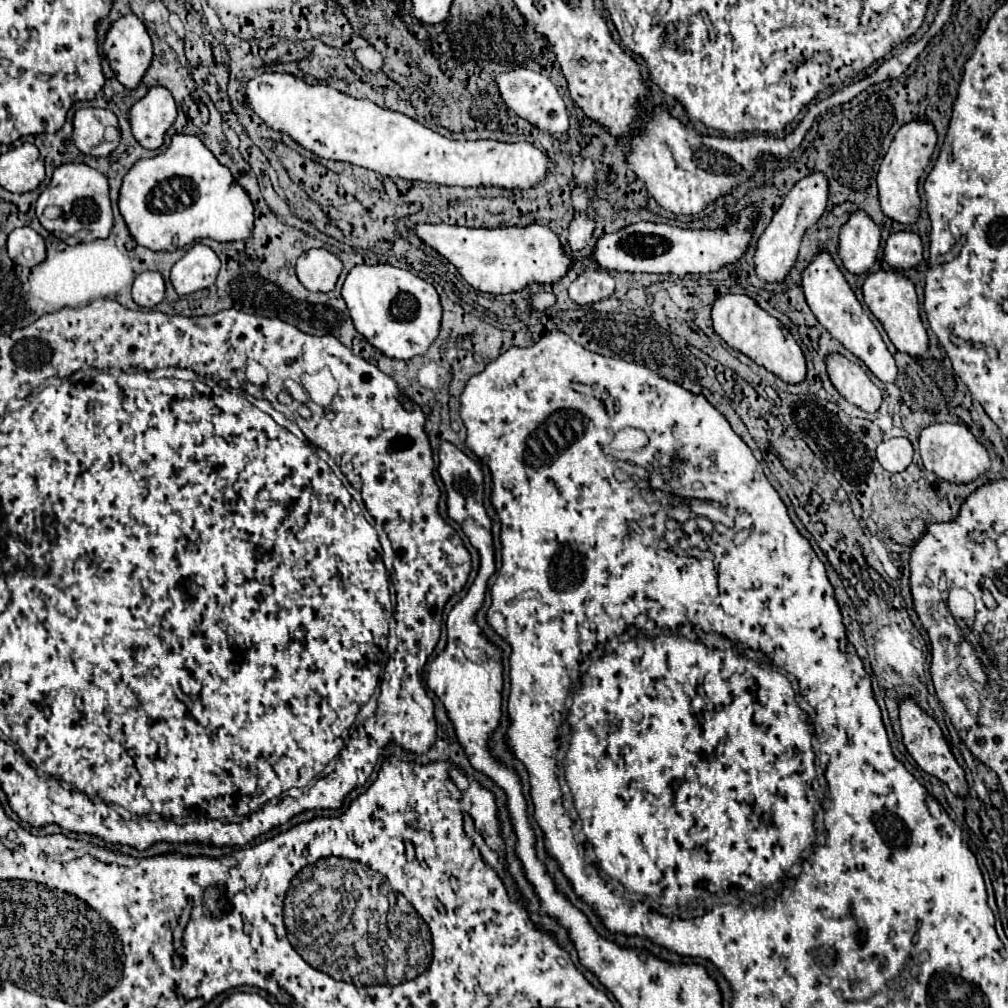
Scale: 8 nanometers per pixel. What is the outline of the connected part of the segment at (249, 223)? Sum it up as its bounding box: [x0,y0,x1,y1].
[118,135,254,251]

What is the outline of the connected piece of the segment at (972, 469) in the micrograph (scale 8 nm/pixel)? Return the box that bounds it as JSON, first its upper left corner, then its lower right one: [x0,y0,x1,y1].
[920,423,990,483]

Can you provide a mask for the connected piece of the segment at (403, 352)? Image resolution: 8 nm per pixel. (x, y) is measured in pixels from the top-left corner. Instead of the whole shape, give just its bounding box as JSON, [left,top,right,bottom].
[342,265,442,361]

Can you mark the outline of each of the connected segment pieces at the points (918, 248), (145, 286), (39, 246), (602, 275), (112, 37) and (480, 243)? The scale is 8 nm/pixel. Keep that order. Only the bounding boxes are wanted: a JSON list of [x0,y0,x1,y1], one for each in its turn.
[[884,231,922,271],[132,271,164,309],[8,227,46,267],[568,269,614,305],[102,13,152,89],[412,223,572,293]]

